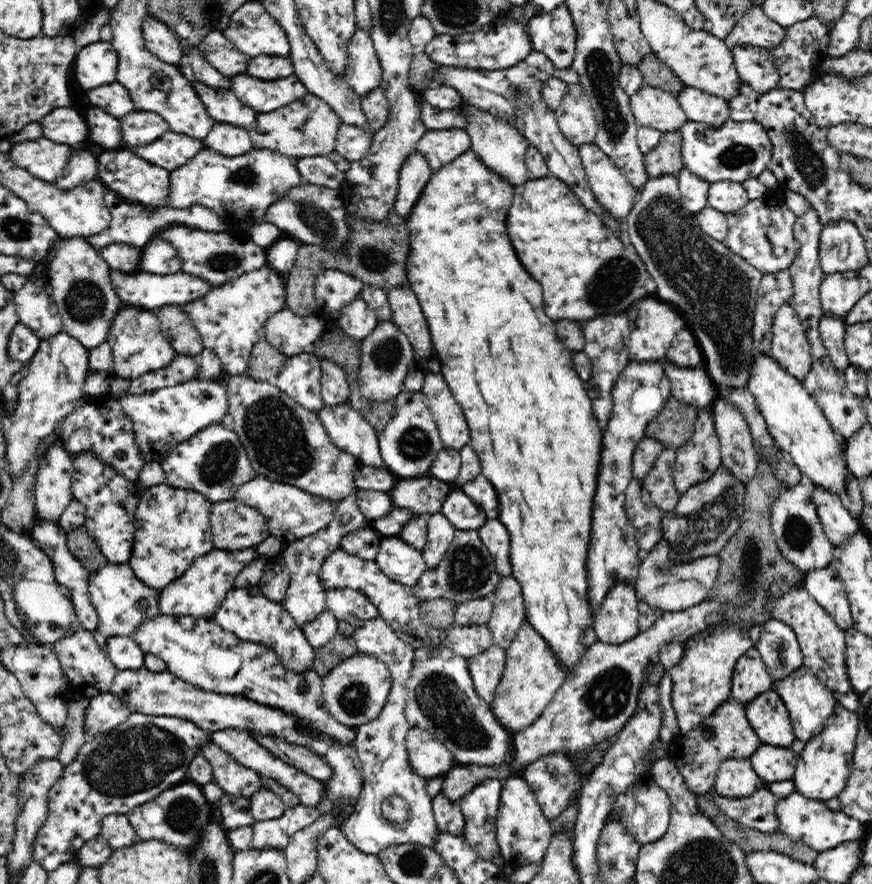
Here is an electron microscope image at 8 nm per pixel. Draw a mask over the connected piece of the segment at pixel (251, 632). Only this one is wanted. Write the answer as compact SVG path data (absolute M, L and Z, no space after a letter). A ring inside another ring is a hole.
M258 585L230 589L212 619L242 640L259 642L266 648L271 648L290 671L305 672L314 666L314 648L302 636L294 618L282 603L266 598Z

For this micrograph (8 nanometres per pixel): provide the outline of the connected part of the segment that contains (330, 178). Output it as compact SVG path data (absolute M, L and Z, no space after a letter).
M302 156L293 162L302 180L314 185L339 190L344 183L344 173L327 156Z

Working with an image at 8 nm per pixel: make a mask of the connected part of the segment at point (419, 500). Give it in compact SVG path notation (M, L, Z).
M420 476L411 479L398 479L395 487L388 493L392 497L395 507L409 508L418 515L422 513L434 514L439 512L440 506L444 502L444 496L448 496L448 492L454 488L453 483L440 481L432 476Z

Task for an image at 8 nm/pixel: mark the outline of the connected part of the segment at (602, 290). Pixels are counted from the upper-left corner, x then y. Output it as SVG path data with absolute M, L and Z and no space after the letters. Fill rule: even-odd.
M546 176L539 179L531 178L530 180L523 182L522 185L516 187L510 209L508 209L507 213L506 229L507 234L510 236L510 240L512 240L512 246L514 246L518 258L520 258L520 262L522 262L522 266L526 266L526 272L528 272L536 282L542 284L542 290L544 290L544 312L554 322L570 320L583 325L592 318L602 318L602 316L606 315L614 316L624 313L627 308L630 308L630 306L639 299L649 297L648 290L646 290L648 271L646 271L646 266L643 266L642 258L638 256L632 246L624 246L624 244L614 236L614 232L605 226L605 222L596 214L593 214L591 210L586 209L574 195L574 191L560 179L552 176Z

